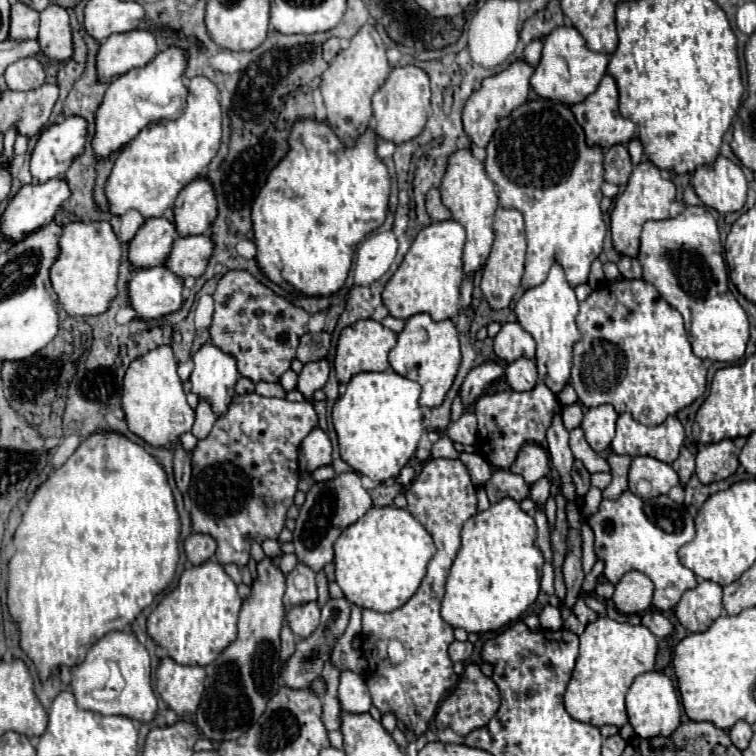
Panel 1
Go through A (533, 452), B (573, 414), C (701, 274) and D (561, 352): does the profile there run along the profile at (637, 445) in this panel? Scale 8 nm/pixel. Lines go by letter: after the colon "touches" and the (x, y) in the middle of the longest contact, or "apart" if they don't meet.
A: apart
B: apart
C: apart
D: apart

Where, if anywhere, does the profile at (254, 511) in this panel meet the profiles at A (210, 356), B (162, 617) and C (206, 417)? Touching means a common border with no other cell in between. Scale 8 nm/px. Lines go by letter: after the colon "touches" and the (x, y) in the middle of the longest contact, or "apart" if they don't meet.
A: touches (228, 406)
B: touches (218, 562)
C: touches (210, 430)

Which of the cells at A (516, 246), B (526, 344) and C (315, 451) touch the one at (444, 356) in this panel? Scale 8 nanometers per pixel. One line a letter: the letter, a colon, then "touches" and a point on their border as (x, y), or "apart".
A: apart
B: apart
C: apart

